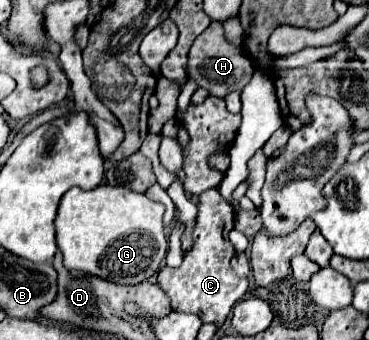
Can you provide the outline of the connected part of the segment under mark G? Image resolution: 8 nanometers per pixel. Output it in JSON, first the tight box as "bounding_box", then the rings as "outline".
{"bounding_box":[55,184,167,284],"outline":[[[101,184],[93,190],[71,188],[63,194],[55,218],[57,246],[71,270],[83,270],[115,284],[149,280],[167,254],[161,204],[129,188]]]}

